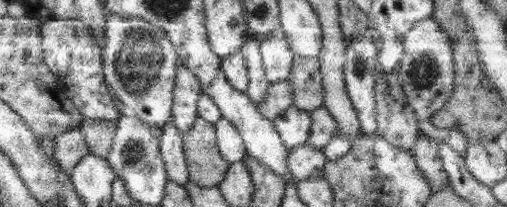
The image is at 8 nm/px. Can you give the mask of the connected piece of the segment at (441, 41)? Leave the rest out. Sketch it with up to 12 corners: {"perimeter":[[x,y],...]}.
{"perimeter":[[432,18],[403,39],[396,78],[419,132],[464,156],[462,132],[432,125],[452,94],[452,44]]}

